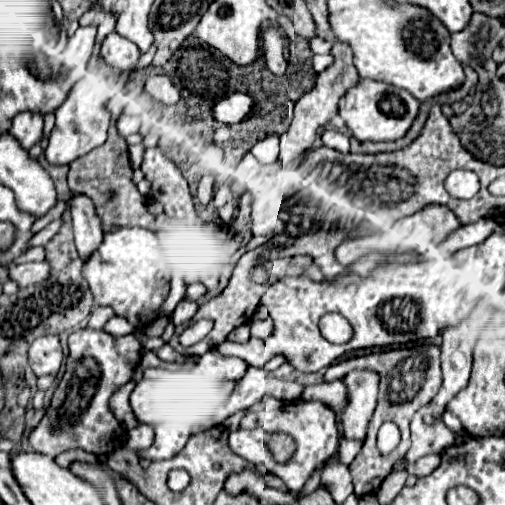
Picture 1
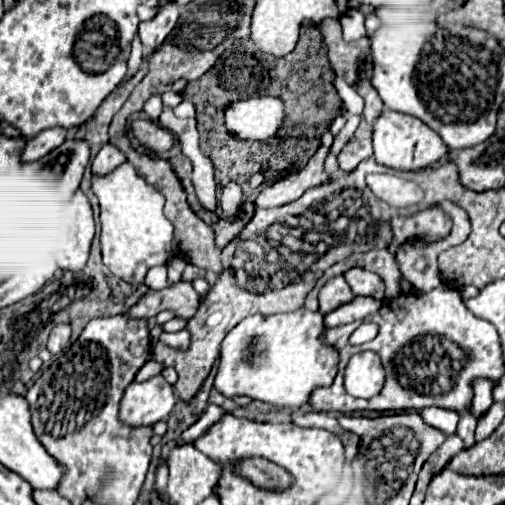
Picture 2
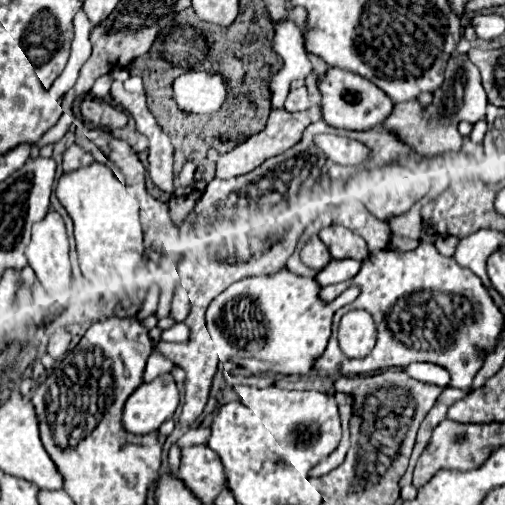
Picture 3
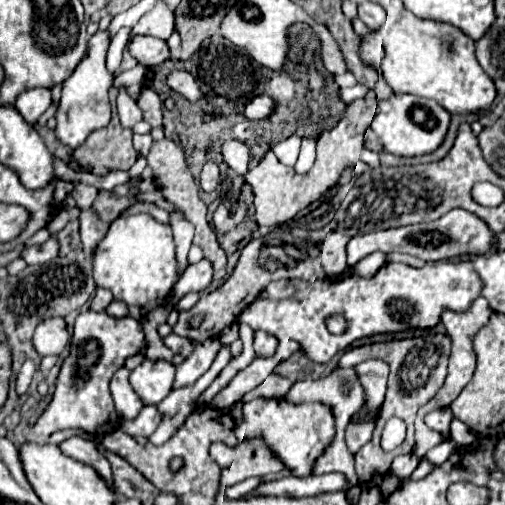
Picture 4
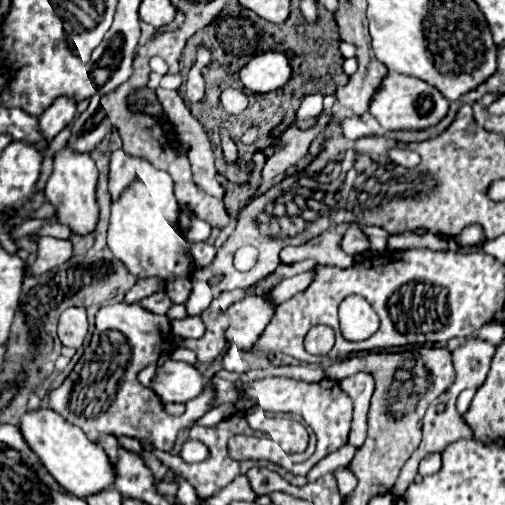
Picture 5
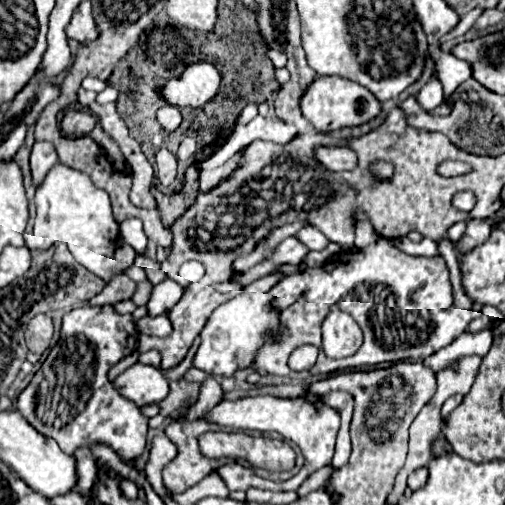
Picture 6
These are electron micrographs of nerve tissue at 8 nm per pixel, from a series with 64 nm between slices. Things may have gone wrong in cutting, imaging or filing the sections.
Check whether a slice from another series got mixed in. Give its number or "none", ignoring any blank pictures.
none

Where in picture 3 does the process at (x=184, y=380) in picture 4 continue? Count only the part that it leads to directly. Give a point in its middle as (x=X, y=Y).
(x=296, y=322)

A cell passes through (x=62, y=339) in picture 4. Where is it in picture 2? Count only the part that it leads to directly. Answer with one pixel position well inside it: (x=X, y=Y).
(x=61, y=335)

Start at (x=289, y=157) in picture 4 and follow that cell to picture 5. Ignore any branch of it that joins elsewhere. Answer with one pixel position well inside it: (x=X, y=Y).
(x=311, y=108)

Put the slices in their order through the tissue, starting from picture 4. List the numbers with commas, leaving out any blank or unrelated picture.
4, 1, 5, 6, 2, 3

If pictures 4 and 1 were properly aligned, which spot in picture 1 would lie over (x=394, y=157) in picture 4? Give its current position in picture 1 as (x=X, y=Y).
(x=370, y=148)

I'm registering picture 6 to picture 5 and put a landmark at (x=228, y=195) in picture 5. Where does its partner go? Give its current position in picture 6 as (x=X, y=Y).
(x=170, y=208)

